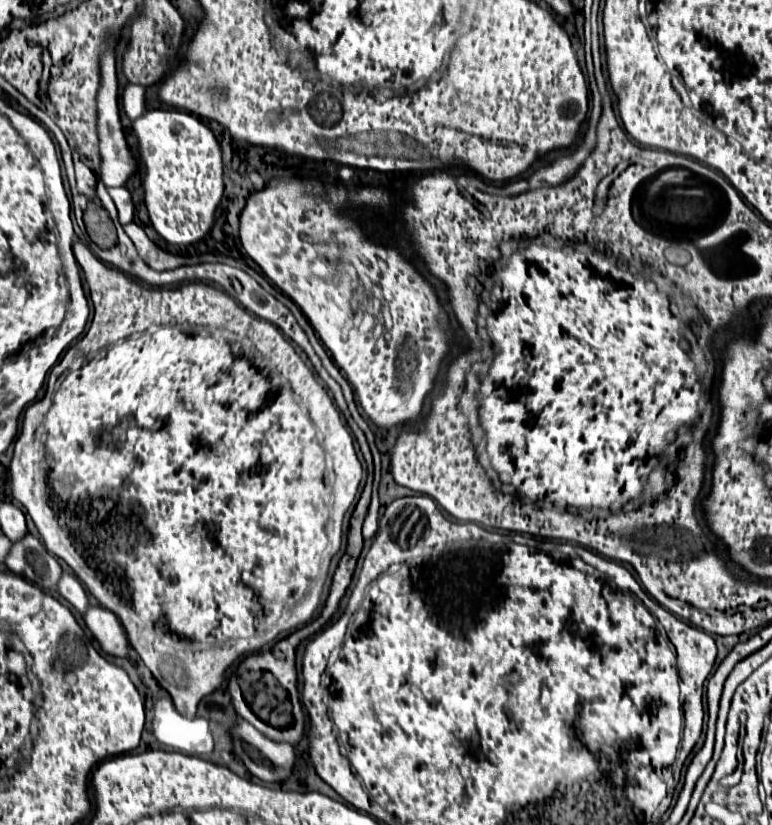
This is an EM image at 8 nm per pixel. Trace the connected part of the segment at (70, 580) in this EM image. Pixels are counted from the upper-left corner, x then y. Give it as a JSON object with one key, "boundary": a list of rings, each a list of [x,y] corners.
{"boundary":[[[64,571],[62,579],[60,579],[60,585],[58,585],[58,591],[60,591],[60,595],[62,595],[80,615],[84,615],[86,609],[90,607],[82,583],[80,583],[70,571]]]}

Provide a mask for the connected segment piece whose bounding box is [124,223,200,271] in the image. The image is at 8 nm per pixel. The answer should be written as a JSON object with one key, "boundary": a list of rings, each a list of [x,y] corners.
{"boundary":[[[136,223],[124,225],[124,231],[132,239],[132,243],[136,245],[144,263],[148,263],[156,271],[166,271],[182,267],[182,265],[190,265],[190,263],[200,263],[200,257],[182,257],[182,255],[174,255],[174,253],[164,251],[148,239],[144,229]]]}

